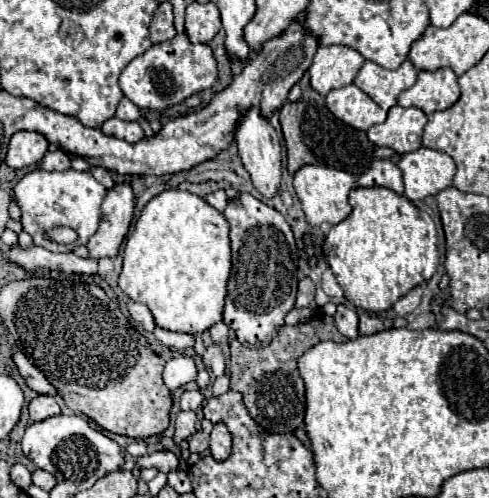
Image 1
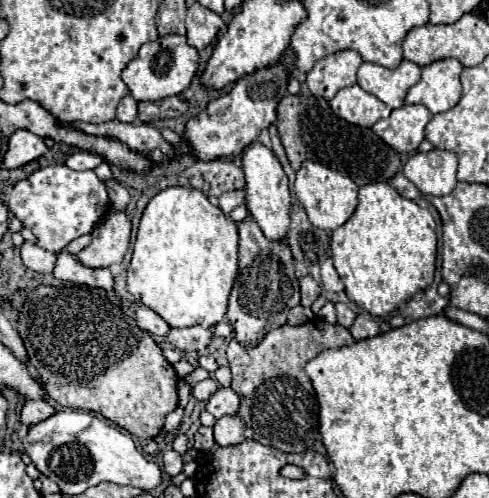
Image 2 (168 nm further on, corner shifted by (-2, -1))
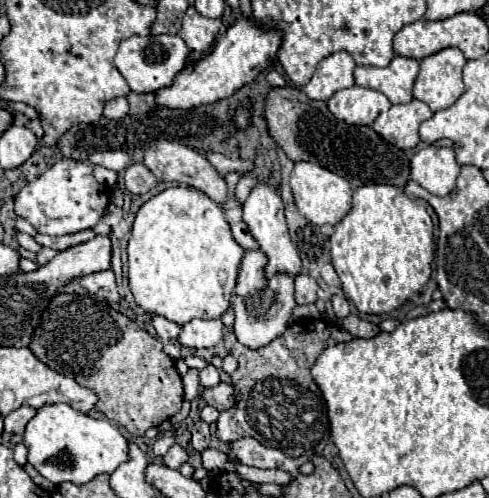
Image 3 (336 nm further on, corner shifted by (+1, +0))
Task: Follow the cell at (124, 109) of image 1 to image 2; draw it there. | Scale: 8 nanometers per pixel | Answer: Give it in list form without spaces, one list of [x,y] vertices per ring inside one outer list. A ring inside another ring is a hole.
[[[130,95],[120,99],[118,111],[116,111],[116,119],[122,121],[122,123],[134,123],[136,121],[136,101]]]

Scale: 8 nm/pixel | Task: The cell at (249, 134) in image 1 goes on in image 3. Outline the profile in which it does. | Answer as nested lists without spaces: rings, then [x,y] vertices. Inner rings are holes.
[[[259,182],[251,190],[249,198],[243,202],[243,220],[249,226],[253,238],[259,242],[259,248],[269,258],[269,264],[265,268],[267,276],[273,276],[277,272],[287,272],[291,276],[301,274],[301,258],[299,258],[299,254],[289,238],[289,232],[287,232],[287,222],[285,222],[285,214],[283,214],[283,200],[271,182]]]

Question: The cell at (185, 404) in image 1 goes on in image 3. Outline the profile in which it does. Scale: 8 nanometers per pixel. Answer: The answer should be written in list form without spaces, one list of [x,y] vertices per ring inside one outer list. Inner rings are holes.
[[[215,366],[203,368],[201,374],[199,374],[199,384],[201,384],[203,388],[213,388],[213,386],[217,386],[217,384],[219,384],[219,370],[217,370]]]

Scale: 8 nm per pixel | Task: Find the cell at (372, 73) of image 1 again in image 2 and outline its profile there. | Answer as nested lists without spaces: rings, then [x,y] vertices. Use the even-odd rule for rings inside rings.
[[[402,61],[396,69],[386,69],[374,63],[362,63],[358,69],[358,85],[384,101],[390,109],[402,107],[412,85],[420,81],[420,67],[412,61]]]

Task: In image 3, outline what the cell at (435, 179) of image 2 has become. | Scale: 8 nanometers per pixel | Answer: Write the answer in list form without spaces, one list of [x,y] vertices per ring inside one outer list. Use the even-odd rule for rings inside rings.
[[[423,146],[411,158],[411,180],[435,196],[447,196],[453,190],[459,170],[451,148]]]

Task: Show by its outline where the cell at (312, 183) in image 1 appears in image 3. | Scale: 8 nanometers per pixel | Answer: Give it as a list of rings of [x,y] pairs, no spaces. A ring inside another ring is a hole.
[[[297,162],[291,174],[291,190],[295,196],[297,210],[313,224],[323,226],[323,224],[337,224],[349,210],[351,210],[351,184],[335,174],[329,172],[327,168],[311,162]]]

